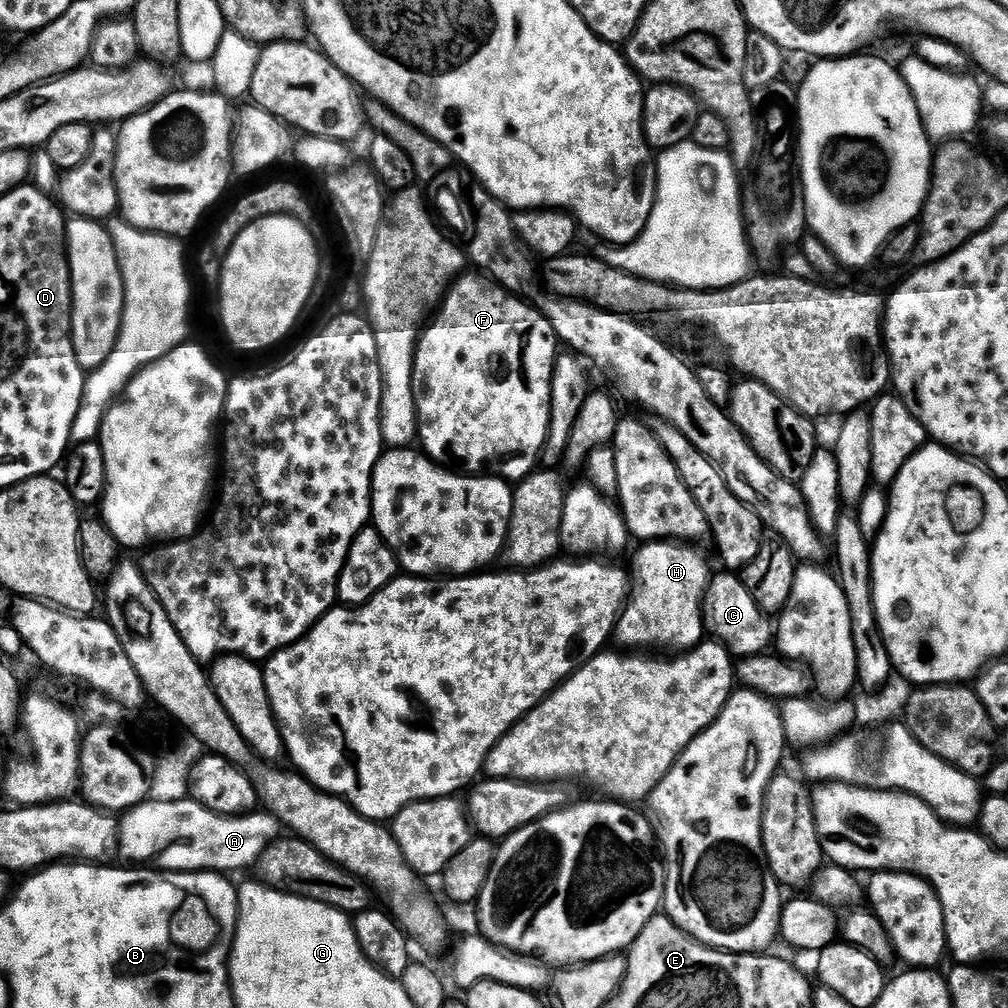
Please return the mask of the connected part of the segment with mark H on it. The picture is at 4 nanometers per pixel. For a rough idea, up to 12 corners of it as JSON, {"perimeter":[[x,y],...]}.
{"perimeter":[[644,542],[615,643],[695,648],[710,571],[691,547]]}

